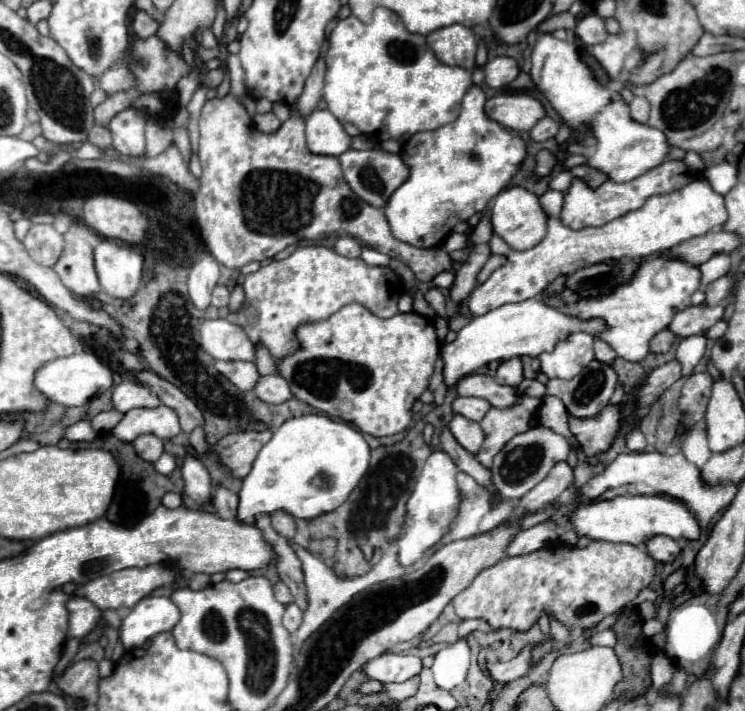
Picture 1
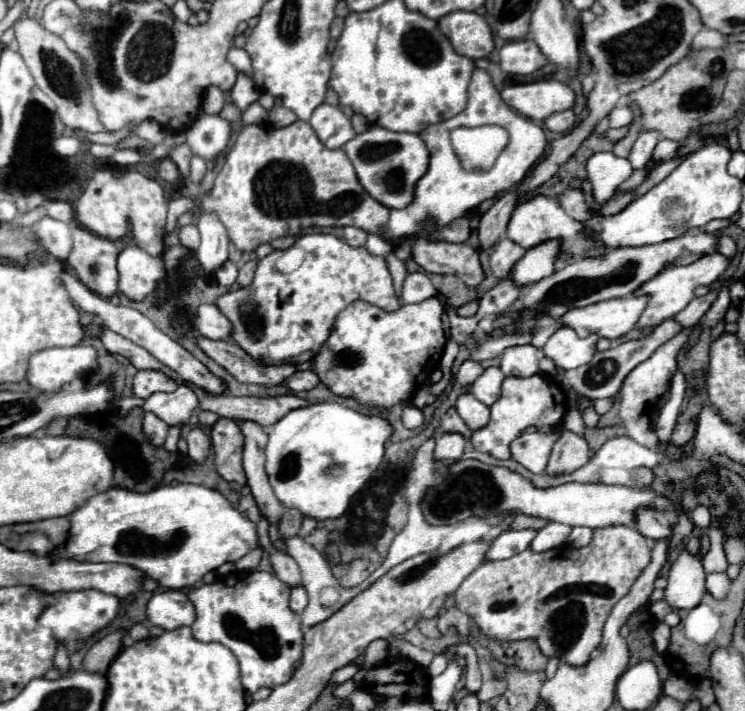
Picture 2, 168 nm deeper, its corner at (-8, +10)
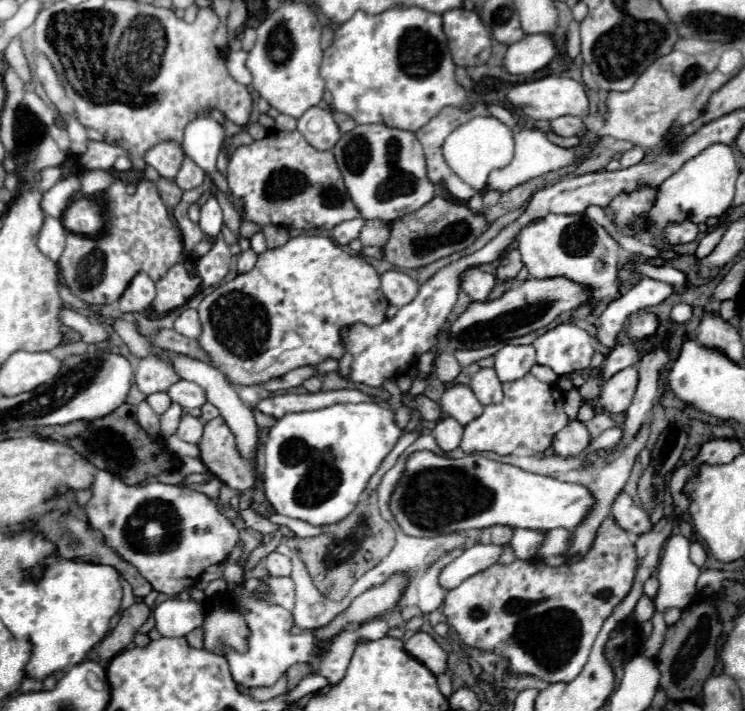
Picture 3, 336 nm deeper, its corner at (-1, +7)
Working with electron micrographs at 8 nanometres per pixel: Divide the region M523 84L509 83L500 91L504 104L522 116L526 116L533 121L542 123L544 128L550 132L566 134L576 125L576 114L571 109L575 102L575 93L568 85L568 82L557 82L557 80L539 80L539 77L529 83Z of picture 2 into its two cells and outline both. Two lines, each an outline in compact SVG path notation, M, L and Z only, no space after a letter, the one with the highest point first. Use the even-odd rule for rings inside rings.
M539 77L529 83L509 83L500 91L504 104L522 116L543 123L546 118L570 110L574 106L575 93L568 82L557 80L539 80Z
M572 109L563 110L549 116L542 124L550 132L566 134L576 125L576 114Z

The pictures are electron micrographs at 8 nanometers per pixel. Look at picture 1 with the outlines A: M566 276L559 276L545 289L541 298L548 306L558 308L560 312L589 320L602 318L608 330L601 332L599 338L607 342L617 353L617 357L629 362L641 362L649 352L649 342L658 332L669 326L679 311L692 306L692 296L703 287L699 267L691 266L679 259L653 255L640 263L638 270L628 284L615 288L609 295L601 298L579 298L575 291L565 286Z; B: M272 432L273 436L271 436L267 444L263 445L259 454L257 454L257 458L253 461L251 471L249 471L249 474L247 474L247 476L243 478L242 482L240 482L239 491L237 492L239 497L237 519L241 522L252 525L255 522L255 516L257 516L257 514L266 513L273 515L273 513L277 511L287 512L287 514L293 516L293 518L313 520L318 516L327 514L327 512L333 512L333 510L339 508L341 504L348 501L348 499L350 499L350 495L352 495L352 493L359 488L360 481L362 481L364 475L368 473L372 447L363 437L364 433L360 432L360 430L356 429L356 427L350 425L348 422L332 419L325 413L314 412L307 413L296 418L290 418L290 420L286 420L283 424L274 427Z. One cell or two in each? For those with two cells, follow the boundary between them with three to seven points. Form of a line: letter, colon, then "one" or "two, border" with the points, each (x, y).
A: one
B: one

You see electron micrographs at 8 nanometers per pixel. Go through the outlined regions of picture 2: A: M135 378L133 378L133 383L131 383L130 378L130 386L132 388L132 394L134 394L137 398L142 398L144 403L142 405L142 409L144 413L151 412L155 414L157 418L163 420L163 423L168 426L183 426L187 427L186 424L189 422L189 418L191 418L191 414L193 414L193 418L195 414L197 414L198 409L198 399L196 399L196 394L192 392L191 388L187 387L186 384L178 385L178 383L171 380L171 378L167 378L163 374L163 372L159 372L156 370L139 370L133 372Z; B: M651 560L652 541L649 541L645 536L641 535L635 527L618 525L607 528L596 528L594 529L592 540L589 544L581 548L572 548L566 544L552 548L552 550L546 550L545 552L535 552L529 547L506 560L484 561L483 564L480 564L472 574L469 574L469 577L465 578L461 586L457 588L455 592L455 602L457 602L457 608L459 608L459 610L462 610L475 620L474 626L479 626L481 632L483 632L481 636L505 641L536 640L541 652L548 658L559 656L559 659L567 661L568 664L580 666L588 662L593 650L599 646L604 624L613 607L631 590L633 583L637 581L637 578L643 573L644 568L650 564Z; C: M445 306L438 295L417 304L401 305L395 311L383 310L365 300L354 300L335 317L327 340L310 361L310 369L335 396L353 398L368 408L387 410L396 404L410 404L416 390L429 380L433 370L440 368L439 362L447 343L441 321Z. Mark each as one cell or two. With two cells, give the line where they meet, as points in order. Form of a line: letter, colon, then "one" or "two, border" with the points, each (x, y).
A: two, border (177, 384), (174, 390), (151, 393), (144, 401)
B: one
C: one

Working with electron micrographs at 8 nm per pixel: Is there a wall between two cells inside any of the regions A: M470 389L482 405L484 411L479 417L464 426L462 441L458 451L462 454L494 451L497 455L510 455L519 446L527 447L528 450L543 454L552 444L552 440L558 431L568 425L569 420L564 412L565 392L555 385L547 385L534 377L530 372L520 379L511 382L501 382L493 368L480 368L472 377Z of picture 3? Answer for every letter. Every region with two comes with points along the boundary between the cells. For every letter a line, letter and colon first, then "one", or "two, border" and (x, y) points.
A: two, border (503, 382), (501, 401), (485, 406)

